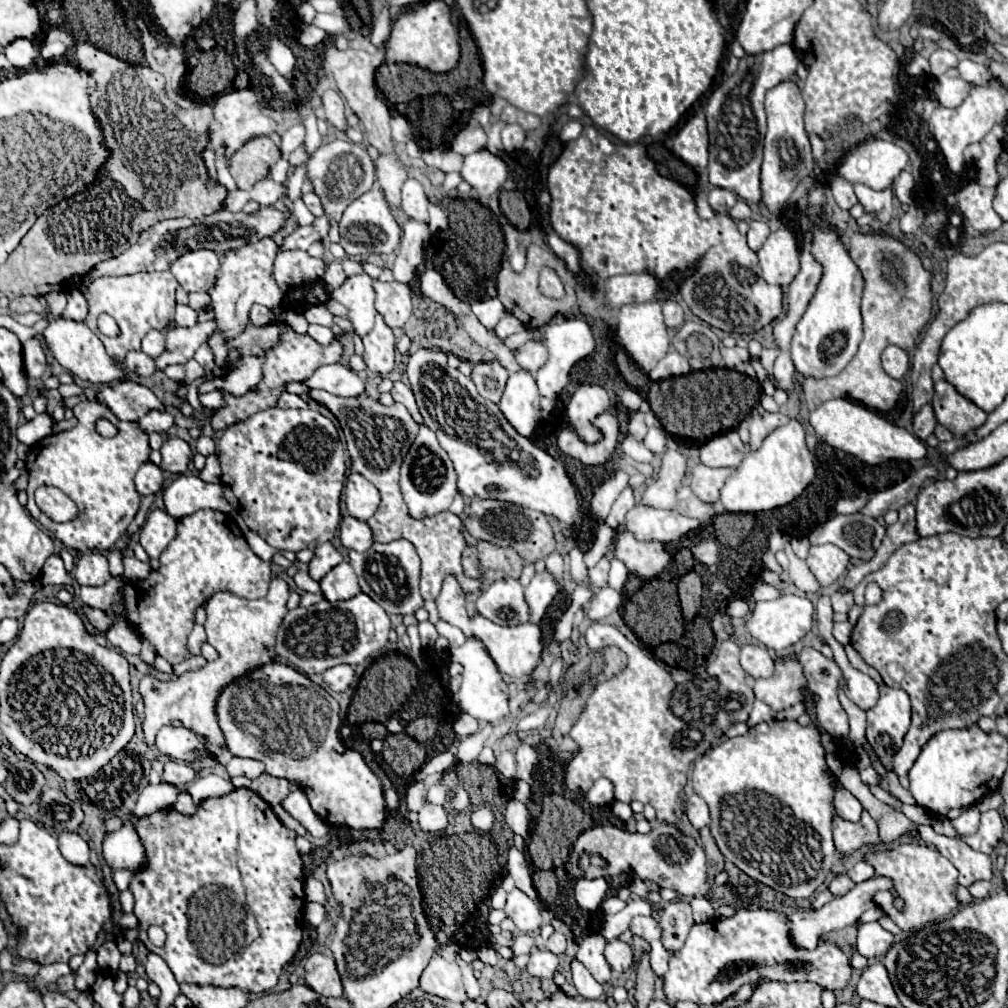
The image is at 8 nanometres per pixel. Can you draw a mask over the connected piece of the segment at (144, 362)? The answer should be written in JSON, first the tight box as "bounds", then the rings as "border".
{"bounds":[124,351,156,377],"border":[[[130,351],[124,359],[124,367],[138,377],[150,377],[156,371],[156,361],[144,351]]]}

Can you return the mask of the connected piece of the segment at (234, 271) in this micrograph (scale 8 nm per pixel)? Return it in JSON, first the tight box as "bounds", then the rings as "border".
{"bounds":[210,239,284,341],"border":[[[262,239],[258,243],[244,245],[238,251],[230,251],[224,257],[220,279],[214,287],[214,291],[210,293],[210,297],[212,297],[212,307],[216,313],[214,315],[216,331],[222,335],[225,341],[238,337],[246,329],[250,307],[254,303],[276,307],[280,303],[280,299],[284,297],[284,291],[278,287],[278,283],[272,277],[276,253],[278,253],[278,245],[274,243],[274,239]]]}

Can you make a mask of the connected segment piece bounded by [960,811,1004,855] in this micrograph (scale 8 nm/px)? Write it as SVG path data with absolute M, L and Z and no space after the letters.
M986 811L986 813L982 813L978 831L972 837L960 837L960 839L964 843L968 843L974 851L990 855L994 851L994 847L998 845L1002 831L1004 831L1004 823L1002 823L1000 813L998 811Z

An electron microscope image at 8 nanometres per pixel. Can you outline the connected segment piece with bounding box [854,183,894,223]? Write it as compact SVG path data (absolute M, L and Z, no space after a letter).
M856 183L854 185L854 191L856 191L856 197L864 205L866 211L876 211L876 217L880 221L884 221L884 223L890 221L890 215L892 215L892 199L894 199L892 189L876 191L876 189L870 189L864 183Z

